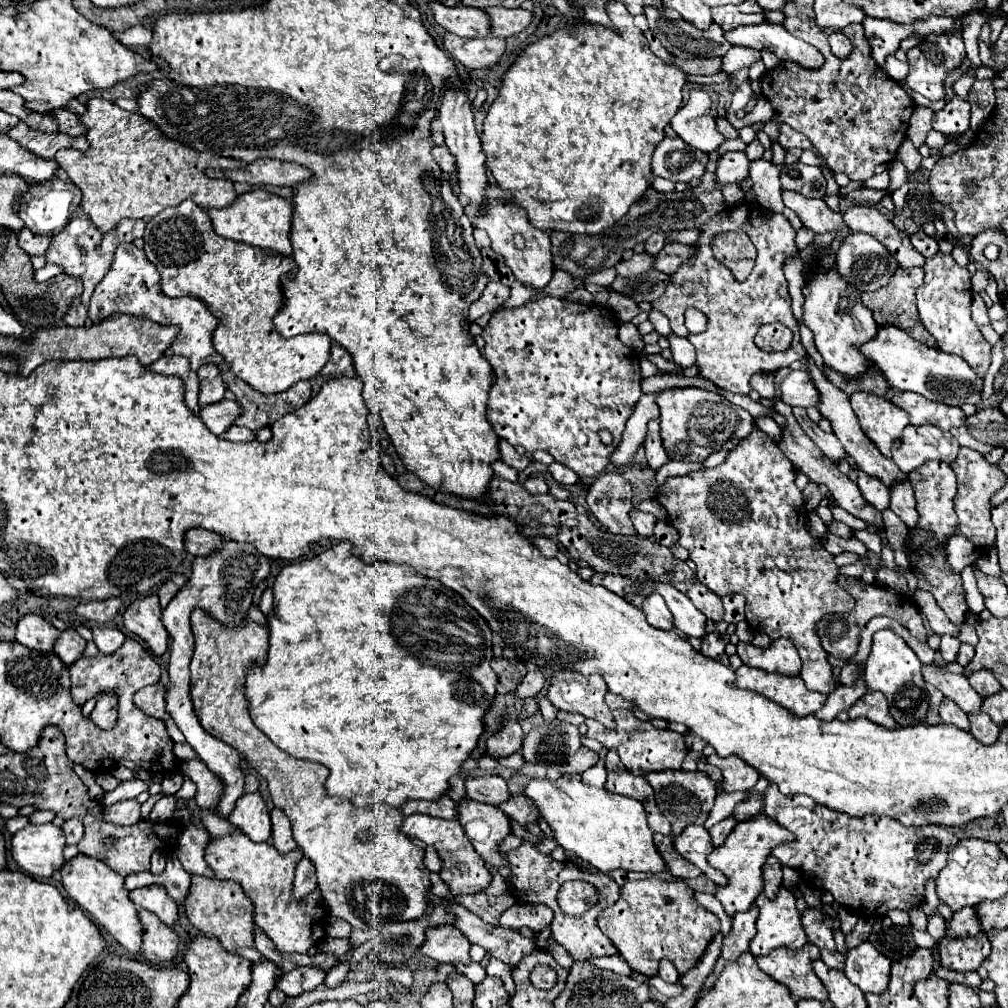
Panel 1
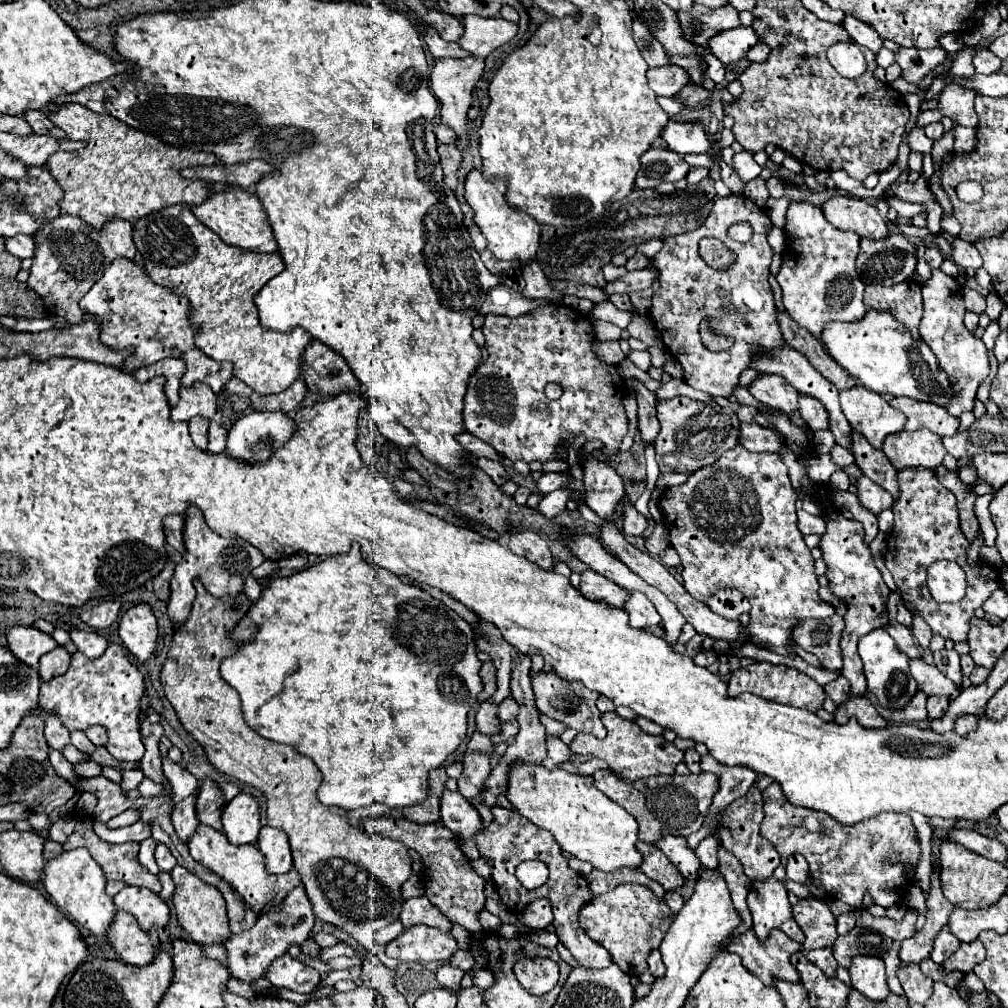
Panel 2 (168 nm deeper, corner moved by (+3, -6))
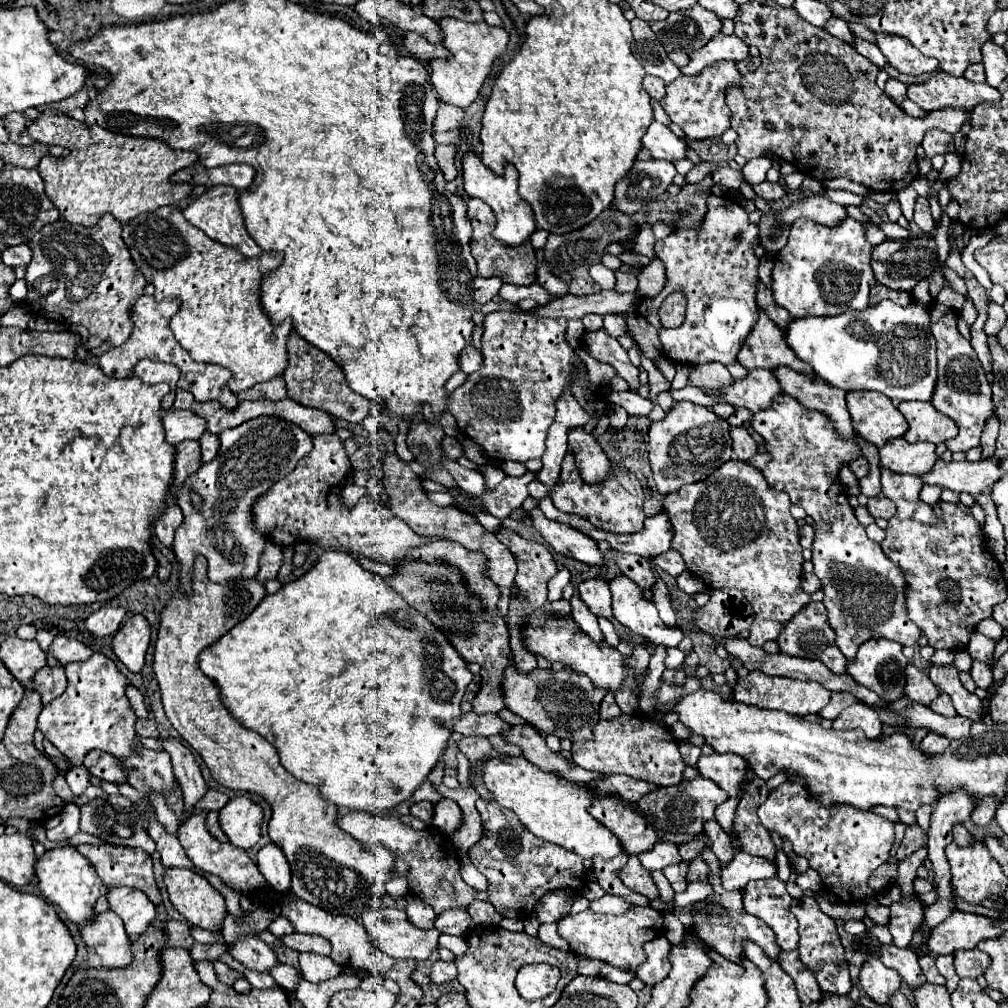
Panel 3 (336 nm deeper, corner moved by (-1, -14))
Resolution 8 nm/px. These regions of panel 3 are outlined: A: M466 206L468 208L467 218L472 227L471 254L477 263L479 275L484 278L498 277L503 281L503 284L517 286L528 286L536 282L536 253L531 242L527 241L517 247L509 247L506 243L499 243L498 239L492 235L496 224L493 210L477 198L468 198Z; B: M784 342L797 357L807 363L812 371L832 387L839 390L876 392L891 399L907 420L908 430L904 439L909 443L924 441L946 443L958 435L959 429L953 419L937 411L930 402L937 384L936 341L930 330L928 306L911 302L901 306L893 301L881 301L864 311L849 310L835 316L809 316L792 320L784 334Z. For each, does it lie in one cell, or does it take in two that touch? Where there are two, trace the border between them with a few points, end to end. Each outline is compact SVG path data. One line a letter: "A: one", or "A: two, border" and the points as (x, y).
A: one
B: two, border (929, 402), (910, 399), (899, 401), (896, 404)

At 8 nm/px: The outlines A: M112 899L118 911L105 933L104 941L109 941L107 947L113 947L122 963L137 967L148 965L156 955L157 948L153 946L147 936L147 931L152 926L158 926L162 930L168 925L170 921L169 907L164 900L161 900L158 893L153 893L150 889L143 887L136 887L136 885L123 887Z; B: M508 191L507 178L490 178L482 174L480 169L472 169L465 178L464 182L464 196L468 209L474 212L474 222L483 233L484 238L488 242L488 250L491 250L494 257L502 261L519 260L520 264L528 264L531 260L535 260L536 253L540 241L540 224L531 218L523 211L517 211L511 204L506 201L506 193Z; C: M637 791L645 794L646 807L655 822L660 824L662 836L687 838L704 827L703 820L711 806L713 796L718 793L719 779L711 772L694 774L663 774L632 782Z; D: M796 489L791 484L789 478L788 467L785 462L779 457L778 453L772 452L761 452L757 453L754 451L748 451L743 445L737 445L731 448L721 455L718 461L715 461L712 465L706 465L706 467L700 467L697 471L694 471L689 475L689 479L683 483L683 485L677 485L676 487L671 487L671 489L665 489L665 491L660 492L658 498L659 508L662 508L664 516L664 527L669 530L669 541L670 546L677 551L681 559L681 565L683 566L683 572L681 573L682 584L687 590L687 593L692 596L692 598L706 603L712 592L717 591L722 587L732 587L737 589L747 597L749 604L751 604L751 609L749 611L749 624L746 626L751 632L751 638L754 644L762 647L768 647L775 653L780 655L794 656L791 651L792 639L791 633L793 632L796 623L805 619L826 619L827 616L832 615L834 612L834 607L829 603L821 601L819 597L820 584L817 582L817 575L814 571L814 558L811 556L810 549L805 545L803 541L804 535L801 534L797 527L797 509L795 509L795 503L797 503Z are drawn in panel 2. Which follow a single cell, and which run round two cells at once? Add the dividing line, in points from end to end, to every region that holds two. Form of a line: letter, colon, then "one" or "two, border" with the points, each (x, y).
A: two, border (118, 910), (125, 910), (146, 932)
B: one
C: one
D: one

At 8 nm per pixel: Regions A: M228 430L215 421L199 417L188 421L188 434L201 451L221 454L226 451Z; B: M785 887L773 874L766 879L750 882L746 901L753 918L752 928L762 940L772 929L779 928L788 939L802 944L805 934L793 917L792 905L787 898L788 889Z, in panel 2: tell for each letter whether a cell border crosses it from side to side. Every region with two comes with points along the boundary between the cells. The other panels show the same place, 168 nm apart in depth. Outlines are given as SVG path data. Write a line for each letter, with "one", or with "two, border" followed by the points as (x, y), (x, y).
A: two, border (209, 421), (206, 431), (207, 450)
B: one

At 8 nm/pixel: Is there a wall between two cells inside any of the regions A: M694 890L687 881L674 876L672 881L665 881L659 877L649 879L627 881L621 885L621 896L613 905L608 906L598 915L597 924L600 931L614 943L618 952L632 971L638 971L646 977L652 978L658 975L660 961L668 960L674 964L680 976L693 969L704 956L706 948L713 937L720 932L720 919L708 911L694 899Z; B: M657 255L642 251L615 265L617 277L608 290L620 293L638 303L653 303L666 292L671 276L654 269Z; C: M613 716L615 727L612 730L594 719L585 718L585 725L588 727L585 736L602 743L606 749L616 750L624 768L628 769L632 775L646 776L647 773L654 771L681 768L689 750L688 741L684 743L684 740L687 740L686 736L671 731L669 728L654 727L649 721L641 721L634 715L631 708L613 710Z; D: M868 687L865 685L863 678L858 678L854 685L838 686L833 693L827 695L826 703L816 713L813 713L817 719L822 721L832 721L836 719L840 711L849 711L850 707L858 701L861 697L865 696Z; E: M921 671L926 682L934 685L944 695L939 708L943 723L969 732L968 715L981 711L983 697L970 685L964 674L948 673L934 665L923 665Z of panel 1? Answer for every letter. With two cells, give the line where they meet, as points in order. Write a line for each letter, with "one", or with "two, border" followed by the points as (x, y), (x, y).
A: one
B: two, border (653, 268), (636, 276), (617, 275)
C: one
D: one
E: two, border (944, 698), (947, 697), (952, 700), (967, 715)

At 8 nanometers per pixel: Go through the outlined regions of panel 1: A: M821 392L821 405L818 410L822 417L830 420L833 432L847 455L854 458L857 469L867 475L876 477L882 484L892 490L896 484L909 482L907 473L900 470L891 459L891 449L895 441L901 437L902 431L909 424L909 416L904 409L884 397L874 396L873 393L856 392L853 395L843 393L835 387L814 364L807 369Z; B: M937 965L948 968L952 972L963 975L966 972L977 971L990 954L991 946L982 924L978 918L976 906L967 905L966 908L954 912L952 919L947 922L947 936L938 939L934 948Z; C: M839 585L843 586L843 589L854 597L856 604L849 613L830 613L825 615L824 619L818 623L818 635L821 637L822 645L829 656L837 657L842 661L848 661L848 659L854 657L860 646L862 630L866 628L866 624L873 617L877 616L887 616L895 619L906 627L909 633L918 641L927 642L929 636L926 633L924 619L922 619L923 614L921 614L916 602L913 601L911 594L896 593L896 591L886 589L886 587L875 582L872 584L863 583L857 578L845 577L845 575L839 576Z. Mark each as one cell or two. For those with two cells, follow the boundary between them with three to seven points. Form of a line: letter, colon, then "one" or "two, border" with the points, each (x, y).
A: two, border (849, 395), (848, 400), (851, 409), (858, 419), (861, 430), (883, 456), (890, 458)
B: two, border (981, 931), (972, 936), (947, 936)
C: one

